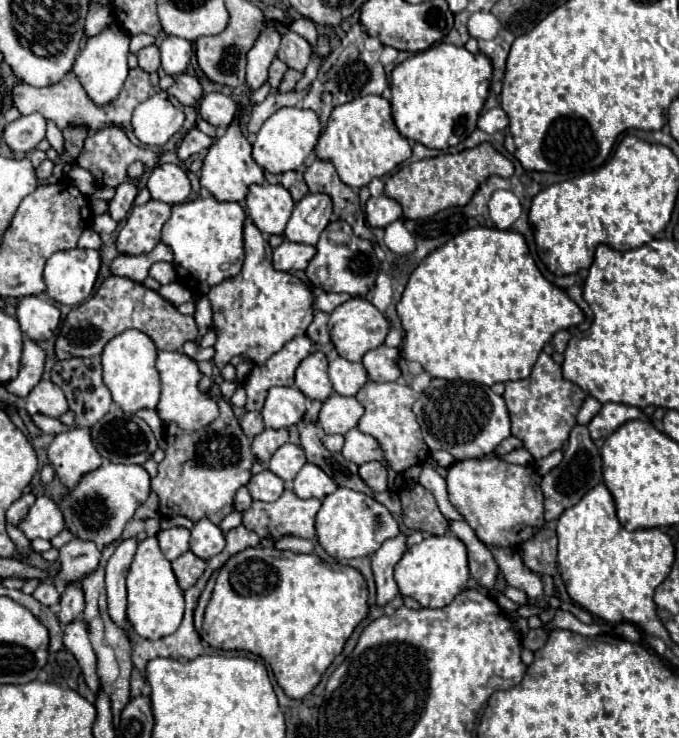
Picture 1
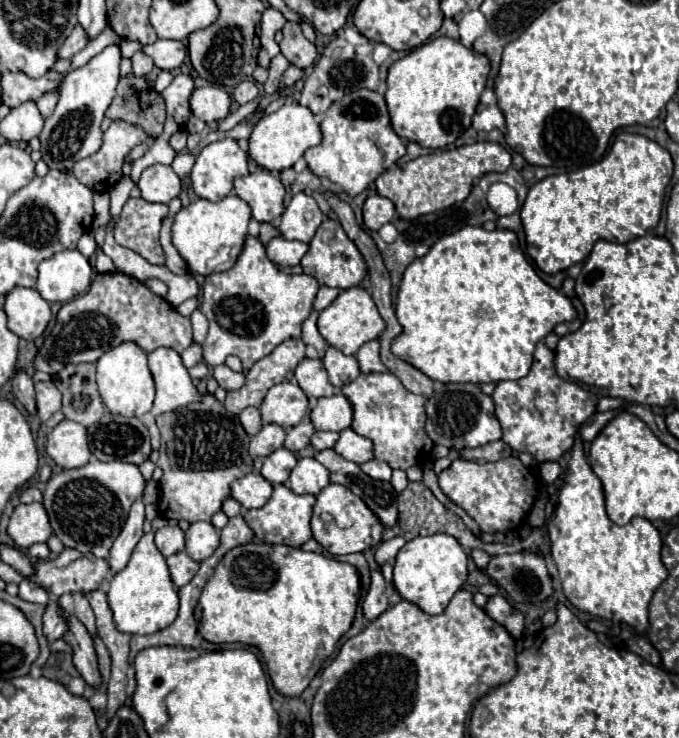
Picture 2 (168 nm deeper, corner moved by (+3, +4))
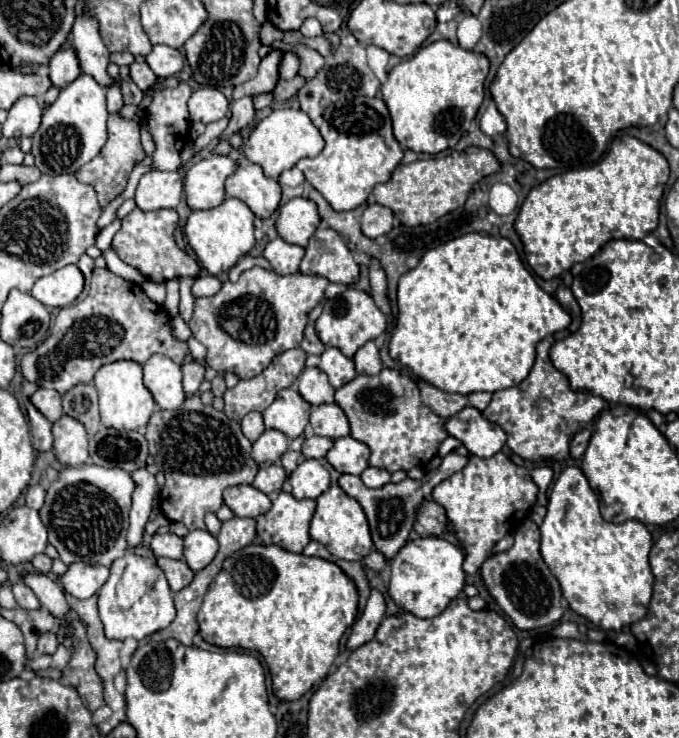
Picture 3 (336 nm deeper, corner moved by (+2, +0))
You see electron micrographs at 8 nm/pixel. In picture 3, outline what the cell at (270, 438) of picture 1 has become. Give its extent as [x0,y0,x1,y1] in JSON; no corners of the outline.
[253,430,289,464]

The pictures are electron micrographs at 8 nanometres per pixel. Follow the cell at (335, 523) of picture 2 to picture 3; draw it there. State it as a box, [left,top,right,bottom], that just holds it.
[309,484,373,560]

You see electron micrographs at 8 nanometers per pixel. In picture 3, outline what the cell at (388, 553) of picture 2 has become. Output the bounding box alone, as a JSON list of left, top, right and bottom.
[363,552,385,572]

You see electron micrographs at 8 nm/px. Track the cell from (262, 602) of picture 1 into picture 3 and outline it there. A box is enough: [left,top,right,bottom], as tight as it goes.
[197,546,357,700]

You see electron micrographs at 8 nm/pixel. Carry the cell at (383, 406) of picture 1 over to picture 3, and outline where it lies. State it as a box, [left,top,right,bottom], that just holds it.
[335,368,449,472]

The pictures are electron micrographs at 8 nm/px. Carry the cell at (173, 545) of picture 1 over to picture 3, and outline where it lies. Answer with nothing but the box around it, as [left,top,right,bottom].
[151,532,183,558]

